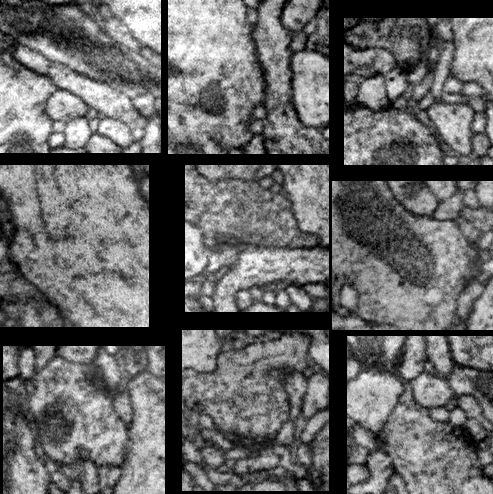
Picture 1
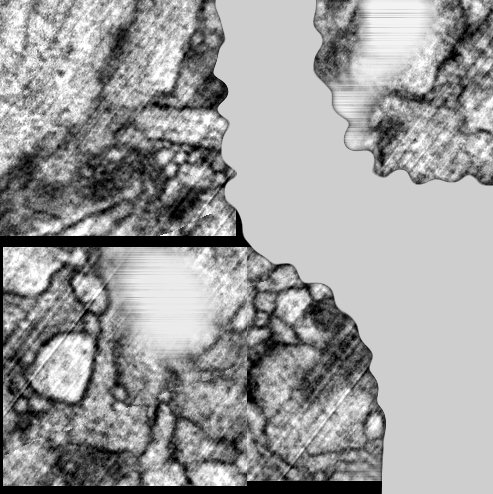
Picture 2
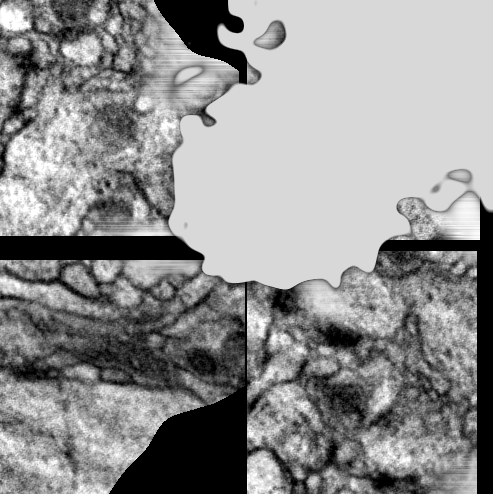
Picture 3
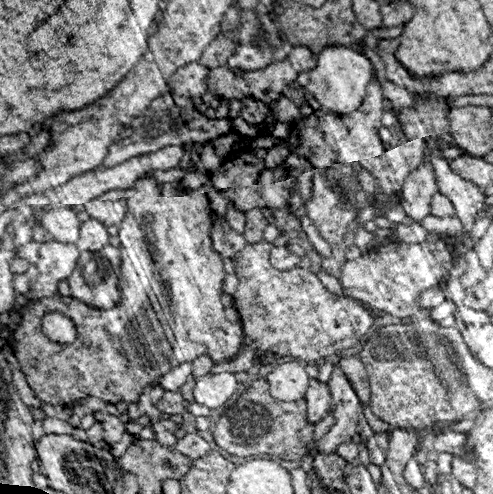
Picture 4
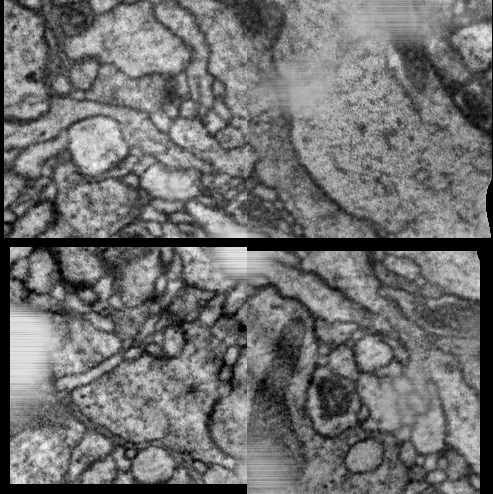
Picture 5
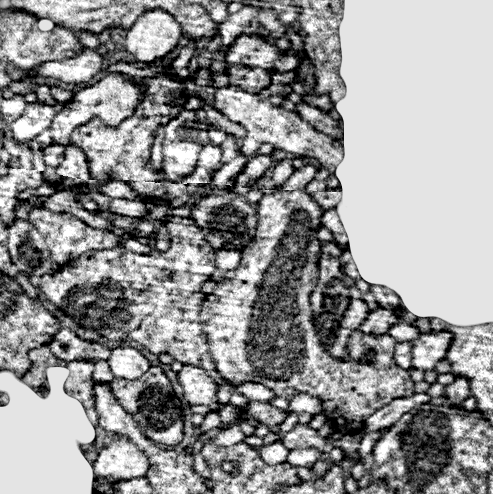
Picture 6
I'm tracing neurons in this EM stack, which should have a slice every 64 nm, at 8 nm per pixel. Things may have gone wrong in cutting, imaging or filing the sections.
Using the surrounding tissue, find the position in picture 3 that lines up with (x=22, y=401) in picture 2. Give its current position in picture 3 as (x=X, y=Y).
(x=309, y=483)

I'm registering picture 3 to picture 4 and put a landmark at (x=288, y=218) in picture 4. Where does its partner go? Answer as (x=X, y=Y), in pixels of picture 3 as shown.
(x=411, y=410)

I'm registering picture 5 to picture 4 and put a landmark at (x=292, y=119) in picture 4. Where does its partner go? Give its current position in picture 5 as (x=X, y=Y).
(x=141, y=191)

